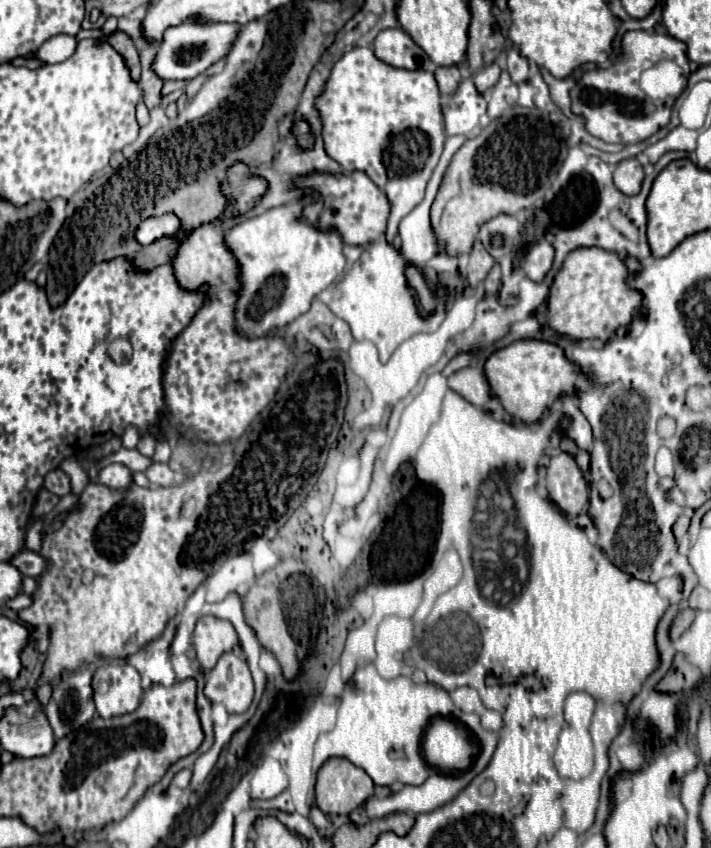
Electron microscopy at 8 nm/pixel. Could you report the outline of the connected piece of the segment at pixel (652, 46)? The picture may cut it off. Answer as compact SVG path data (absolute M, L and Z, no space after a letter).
M630 30L622 36L620 46L622 52L616 56L610 68L586 70L582 76L576 78L576 86L570 90L570 108L572 114L584 118L584 126L592 136L604 142L636 144L650 138L670 122L670 110L674 104L674 98L654 100L642 92L640 88L642 70L646 70L658 60L672 60L684 70L684 76L688 76L690 62L686 58L686 44L666 34Z

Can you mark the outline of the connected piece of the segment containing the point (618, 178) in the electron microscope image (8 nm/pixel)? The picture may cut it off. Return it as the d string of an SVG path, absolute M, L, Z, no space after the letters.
M626 158L620 164L616 164L614 184L620 192L624 192L628 196L640 192L642 178L644 178L644 172L642 172L642 166L636 158Z

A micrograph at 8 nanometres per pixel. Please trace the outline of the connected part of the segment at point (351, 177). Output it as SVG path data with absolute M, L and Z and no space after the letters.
M312 172L304 176L292 178L296 190L302 190L302 198L306 206L302 208L302 218L312 224L316 230L326 232L334 230L342 236L348 246L364 246L370 240L382 236L386 232L386 220L390 212L390 204L386 194L366 176L366 172L350 172L350 174L328 174L328 172Z

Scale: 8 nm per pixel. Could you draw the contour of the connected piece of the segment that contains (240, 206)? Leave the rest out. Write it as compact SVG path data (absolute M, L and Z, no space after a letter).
M246 178L242 184L234 186L234 184L226 182L222 188L224 188L224 194L228 198L236 200L232 214L244 214L252 206L256 206L258 198L266 192L266 182L260 180L260 178Z

